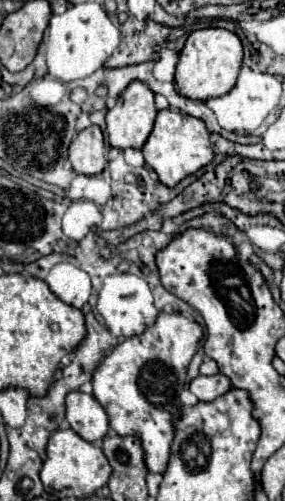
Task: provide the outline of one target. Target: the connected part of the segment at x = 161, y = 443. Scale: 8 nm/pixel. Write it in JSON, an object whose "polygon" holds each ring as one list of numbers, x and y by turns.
{"polygon":[[160,311,144,333,118,343,96,367,92,383,94,397,106,409,110,427,118,435,136,435,144,447,148,471,164,473,174,437,172,419,180,409,178,391,186,383,186,369,202,339,202,327,180,315]]}

